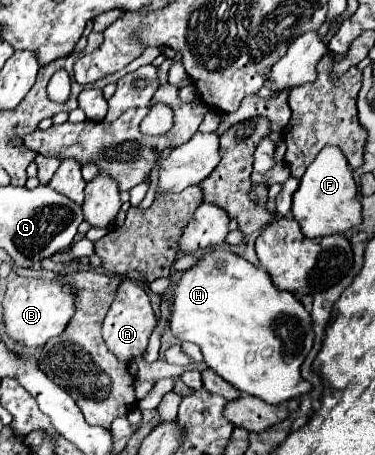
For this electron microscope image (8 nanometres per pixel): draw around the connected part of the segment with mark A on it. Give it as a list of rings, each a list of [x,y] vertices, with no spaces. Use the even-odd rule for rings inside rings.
[[[123,280],[119,284],[115,300],[103,320],[103,340],[109,346],[109,350],[119,360],[125,360],[125,362],[141,357],[148,347],[155,326],[157,326],[157,318],[151,308],[151,300],[149,300],[147,292],[139,284],[135,284],[131,280]]]

